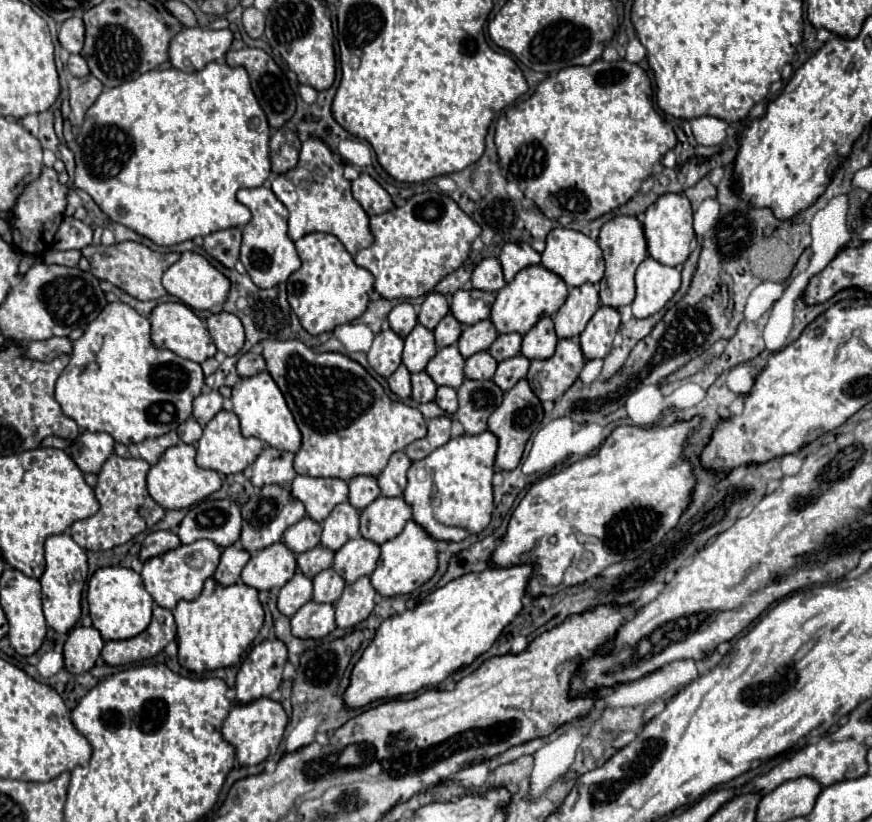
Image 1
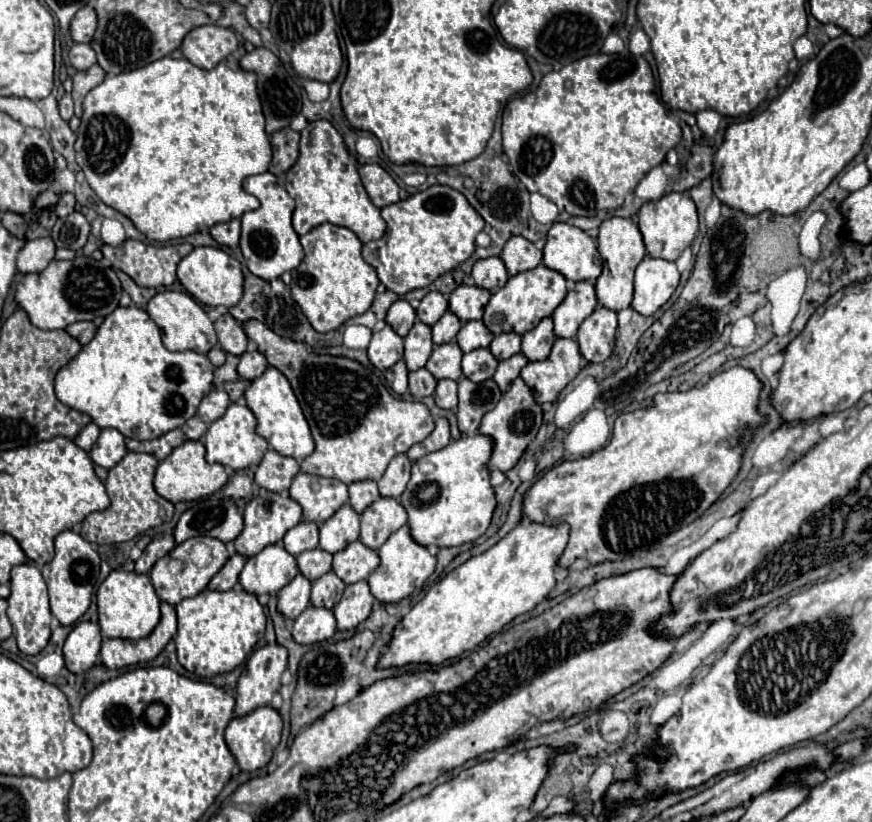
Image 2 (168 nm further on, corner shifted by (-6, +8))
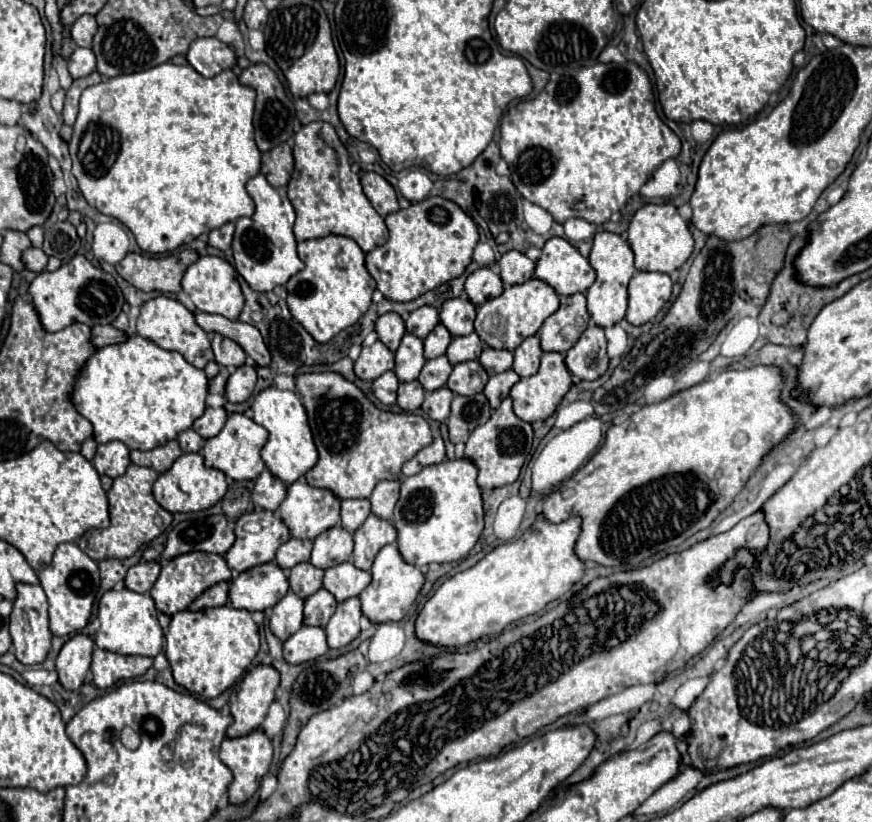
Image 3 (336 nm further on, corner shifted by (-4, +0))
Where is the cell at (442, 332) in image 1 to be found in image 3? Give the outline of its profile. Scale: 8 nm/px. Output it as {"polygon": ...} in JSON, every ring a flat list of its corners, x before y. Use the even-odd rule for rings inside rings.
{"polygon":[[437,324,435,330,431,330,431,334,423,340,425,358,431,360,431,358,437,358,437,356,443,356,447,346,449,346,449,342,451,342,449,330,443,324]]}

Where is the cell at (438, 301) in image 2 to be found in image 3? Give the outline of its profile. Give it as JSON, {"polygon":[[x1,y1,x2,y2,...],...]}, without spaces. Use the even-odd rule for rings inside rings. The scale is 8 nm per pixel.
{"polygon":[[421,306,409,314,405,328,407,328,407,332,411,332,423,340,437,324,439,324,439,312,433,306]]}

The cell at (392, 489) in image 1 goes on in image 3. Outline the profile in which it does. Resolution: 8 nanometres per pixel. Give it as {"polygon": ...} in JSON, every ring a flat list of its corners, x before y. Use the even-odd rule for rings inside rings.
{"polygon":[[383,480,375,486,373,494,369,496,371,502,371,514,375,514,377,518,383,520,391,520,393,518,393,508,399,500,399,480]]}

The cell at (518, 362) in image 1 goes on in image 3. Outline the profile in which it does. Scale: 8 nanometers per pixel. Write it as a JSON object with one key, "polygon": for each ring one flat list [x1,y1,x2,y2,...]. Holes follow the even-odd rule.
{"polygon":[[513,370,495,374,495,376,489,378,489,382,487,382,483,394,487,396,491,408,497,408,497,406,503,402,503,398,509,396,509,390,511,390,511,386,513,386,515,382,519,382,519,376,517,376]]}

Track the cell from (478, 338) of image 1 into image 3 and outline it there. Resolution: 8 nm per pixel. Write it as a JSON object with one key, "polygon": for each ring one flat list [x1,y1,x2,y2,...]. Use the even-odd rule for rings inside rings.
{"polygon":[[473,332,467,336,453,338,445,356,449,358,451,364,459,364,459,362,467,362,467,360,477,360,481,350,483,350,483,344,481,344,479,336]]}

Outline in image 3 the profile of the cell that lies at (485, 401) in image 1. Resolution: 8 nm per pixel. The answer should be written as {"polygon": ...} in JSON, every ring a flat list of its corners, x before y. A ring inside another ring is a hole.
{"polygon":[[473,394,473,396,455,396,451,404,451,414,447,420,449,428,449,440,453,444,457,442,467,442,469,434,485,424,491,416,489,402,483,394]]}

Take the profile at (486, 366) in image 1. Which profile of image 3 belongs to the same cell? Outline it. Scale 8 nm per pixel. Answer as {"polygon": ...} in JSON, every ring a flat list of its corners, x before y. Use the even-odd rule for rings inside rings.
{"polygon":[[477,360,461,362,461,364,453,366,453,372,447,380,447,388,461,396,471,396,471,394,481,392,485,388,487,380,489,380,489,376]]}

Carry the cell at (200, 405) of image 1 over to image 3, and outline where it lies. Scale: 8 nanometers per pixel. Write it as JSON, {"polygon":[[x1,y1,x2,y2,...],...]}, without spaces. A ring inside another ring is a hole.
{"polygon":[[205,408,203,416,195,420,193,430,203,438,213,438,221,432,225,420,227,420,225,408]]}

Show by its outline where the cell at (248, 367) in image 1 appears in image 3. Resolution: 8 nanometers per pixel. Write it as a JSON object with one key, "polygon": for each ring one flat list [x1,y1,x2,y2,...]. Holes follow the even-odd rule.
{"polygon":[[239,366,231,372,227,384,225,384,225,398,233,404,249,400,253,388,257,382,257,372,253,366]]}

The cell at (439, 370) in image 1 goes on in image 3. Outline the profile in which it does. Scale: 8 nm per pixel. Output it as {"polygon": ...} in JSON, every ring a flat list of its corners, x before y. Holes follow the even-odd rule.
{"polygon":[[445,356,427,360,423,370,421,370,421,374,419,374,419,382,427,392,433,392,433,390,445,386,451,370,453,370,453,366]]}

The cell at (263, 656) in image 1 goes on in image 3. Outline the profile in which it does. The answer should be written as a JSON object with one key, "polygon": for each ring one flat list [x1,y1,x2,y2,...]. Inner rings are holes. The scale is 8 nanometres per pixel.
{"polygon":[[257,666,245,674,229,700,233,724,227,728,227,738,245,736,263,724,277,686,279,672,273,666]]}

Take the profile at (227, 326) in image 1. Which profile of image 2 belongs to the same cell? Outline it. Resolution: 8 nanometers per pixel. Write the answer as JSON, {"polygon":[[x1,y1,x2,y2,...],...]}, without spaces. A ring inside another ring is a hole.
{"polygon":[[223,314,221,318,215,320,215,332,217,332,219,344,225,352,241,356,247,350,245,328,231,314]]}

